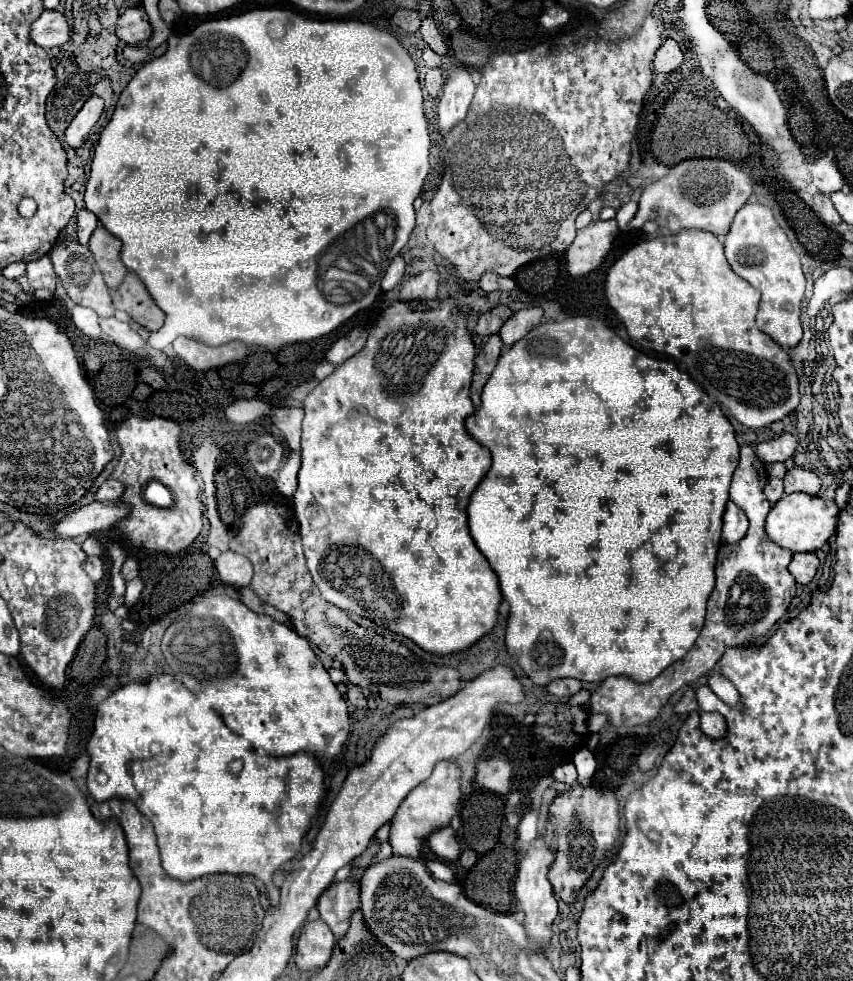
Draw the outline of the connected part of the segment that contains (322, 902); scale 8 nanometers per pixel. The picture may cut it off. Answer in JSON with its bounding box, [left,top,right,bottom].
[318,868,366,940]

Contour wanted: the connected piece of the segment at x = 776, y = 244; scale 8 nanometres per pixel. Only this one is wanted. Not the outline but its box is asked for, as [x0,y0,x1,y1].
[724,204,806,348]

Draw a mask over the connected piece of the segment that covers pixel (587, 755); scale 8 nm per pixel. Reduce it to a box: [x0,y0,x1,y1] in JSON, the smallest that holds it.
[574,748,596,786]

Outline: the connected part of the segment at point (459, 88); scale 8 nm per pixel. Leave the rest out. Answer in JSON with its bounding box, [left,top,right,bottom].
[438,66,474,134]

